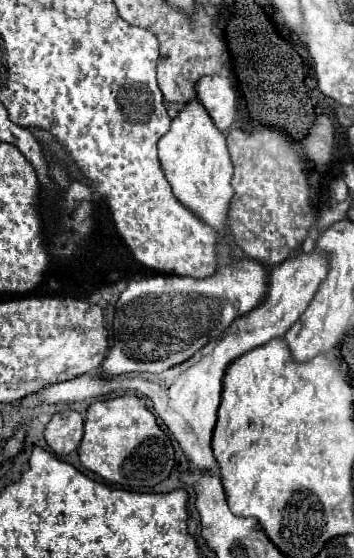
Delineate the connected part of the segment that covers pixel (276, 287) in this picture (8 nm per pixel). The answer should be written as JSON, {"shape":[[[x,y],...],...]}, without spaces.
{"shape":[[[311,252],[311,254],[297,254],[277,268],[269,272],[269,282],[267,282],[267,292],[263,302],[253,308],[251,312],[235,318],[235,322],[217,338],[207,342],[201,352],[195,352],[191,360],[185,360],[183,364],[177,364],[175,368],[167,368],[161,374],[149,374],[149,372],[133,372],[133,374],[123,374],[117,378],[105,378],[99,374],[93,376],[77,376],[67,382],[59,384],[49,384],[43,390],[29,394],[21,400],[23,408],[35,408],[43,404],[59,404],[59,402],[79,402],[87,400],[93,396],[101,396],[113,390],[131,390],[147,396],[153,400],[155,412],[161,416],[163,424],[169,428],[173,438],[179,442],[183,454],[191,462],[195,470],[211,470],[217,472],[219,464],[213,456],[211,448],[211,436],[213,428],[217,422],[217,408],[221,402],[221,378],[225,368],[241,354],[247,350],[253,350],[271,338],[279,338],[299,320],[299,316],[305,312],[309,306],[313,294],[317,292],[319,284],[327,276],[327,260],[321,252]]]}

